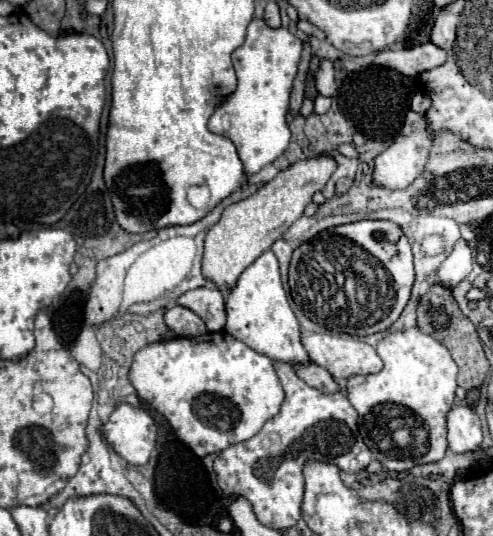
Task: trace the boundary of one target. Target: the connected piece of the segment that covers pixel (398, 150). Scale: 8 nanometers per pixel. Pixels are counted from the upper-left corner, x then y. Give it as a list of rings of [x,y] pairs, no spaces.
[[[424,118],[416,124],[404,126],[396,142],[376,158],[374,182],[386,188],[406,188],[424,170],[432,132],[428,130]]]

